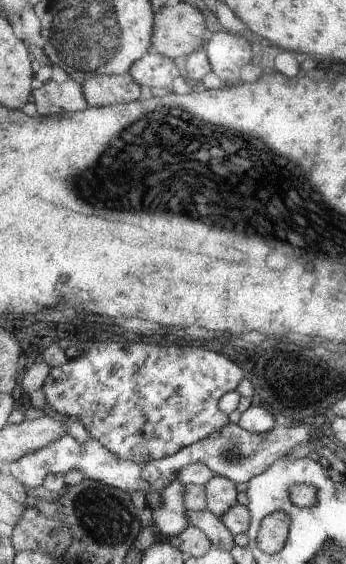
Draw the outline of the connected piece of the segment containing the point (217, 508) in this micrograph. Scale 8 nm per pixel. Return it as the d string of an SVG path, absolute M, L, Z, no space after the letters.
M216 475L207 483L208 510L217 518L223 517L237 503L236 482L221 475Z

